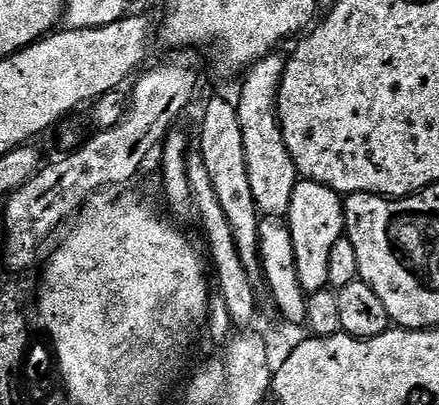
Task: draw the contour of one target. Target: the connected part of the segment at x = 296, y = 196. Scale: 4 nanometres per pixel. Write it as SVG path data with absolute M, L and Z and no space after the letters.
M298 181L295 192L291 192L287 225L295 244L295 268L299 272L299 284L306 295L326 289L329 286L327 260L331 260L331 248L335 248L335 240L345 234L345 204L342 195L318 182Z

